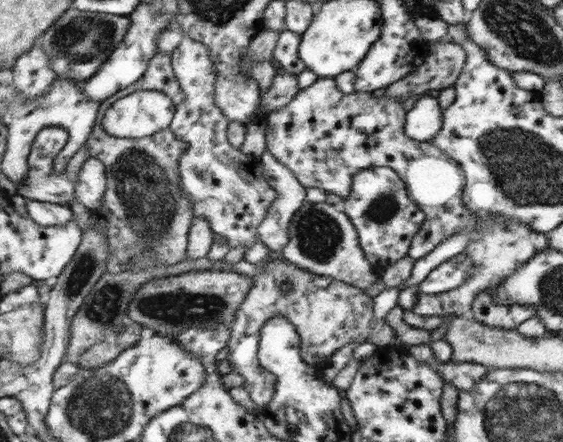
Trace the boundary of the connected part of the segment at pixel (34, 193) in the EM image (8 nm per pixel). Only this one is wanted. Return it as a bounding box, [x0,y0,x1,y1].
[18,127,76,205]

